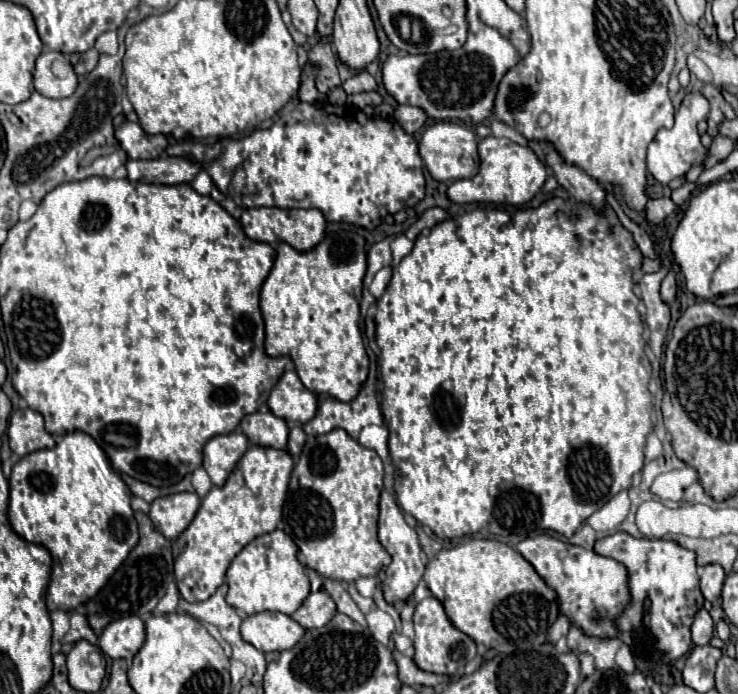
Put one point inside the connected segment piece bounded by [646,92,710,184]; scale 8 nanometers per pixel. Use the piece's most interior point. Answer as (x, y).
(671, 153)

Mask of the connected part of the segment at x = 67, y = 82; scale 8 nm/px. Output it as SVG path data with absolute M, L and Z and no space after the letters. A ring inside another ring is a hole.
M44 52L36 60L34 88L48 98L68 98L78 86L78 78L62 52ZM54 62L60 62L60 76L54 74Z

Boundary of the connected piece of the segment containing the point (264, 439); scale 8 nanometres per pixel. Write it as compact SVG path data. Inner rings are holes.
M268 410L254 412L252 416L244 416L244 420L240 422L240 430L252 444L264 448L282 450L288 440L286 422Z

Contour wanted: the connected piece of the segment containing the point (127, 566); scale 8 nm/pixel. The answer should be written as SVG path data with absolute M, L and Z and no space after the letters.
M134 512L134 518L138 520L140 540L128 554L128 558L122 562L122 566L112 574L112 578L106 582L106 586L84 604L84 612L88 618L90 628L96 636L106 628L106 624L124 618L128 614L150 614L160 598L166 594L168 586L174 584L174 572L172 572L172 552L170 542L154 528L150 518L144 512Z

